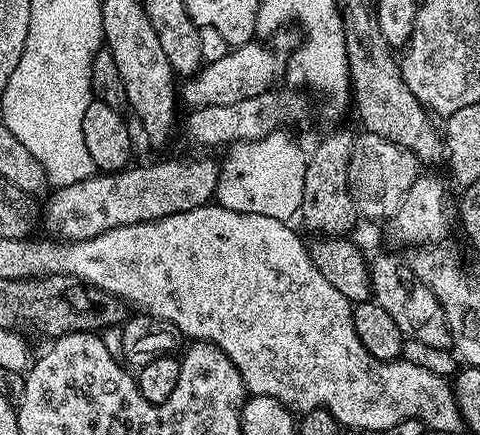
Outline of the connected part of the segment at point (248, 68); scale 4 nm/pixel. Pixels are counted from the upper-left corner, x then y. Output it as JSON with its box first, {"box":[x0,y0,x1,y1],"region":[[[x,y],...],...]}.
{"box":[178,39,289,110],"region":[[[253,39],[245,45],[237,45],[222,59],[207,62],[203,67],[187,78],[178,89],[179,96],[188,104],[189,110],[225,105],[226,103],[242,103],[242,99],[254,99],[254,95],[262,95],[273,88],[276,80],[285,76],[289,54],[280,49],[271,49],[268,43]]]}

